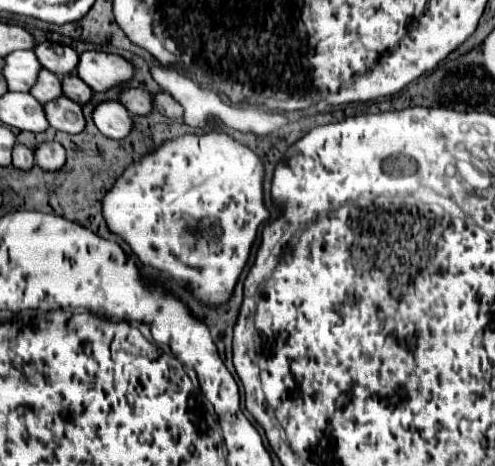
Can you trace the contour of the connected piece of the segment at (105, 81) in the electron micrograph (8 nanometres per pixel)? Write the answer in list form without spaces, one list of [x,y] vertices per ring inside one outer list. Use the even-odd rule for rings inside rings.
[[[85,51],[79,55],[79,79],[93,91],[107,91],[109,87],[123,85],[133,77],[133,67],[119,55],[103,51]]]

